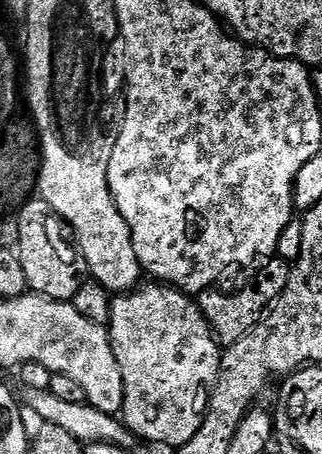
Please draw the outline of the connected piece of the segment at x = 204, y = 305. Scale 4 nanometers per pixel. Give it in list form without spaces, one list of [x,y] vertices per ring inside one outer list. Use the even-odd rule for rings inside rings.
[[[269,258],[260,271],[240,291],[230,295],[224,295],[219,289],[206,288],[199,292],[196,297],[198,307],[204,313],[206,320],[214,331],[221,346],[227,347],[242,340],[247,333],[258,326],[267,309],[273,306],[275,300],[282,295],[290,280],[291,264],[278,259]]]

